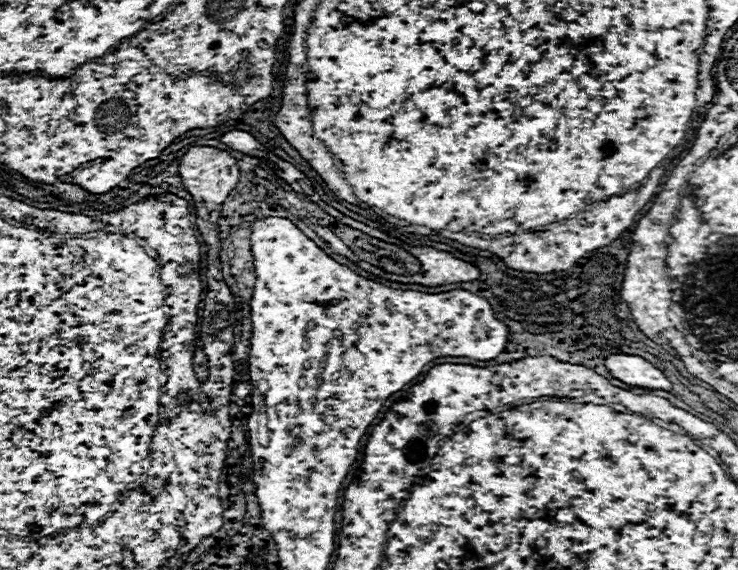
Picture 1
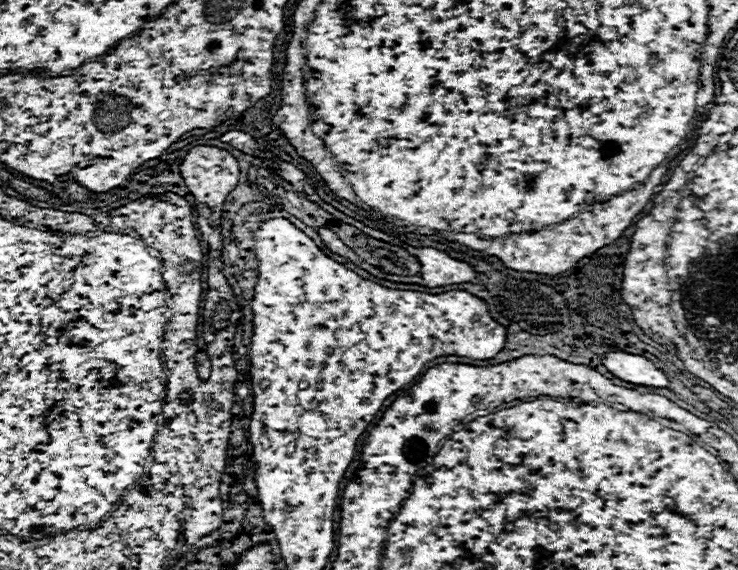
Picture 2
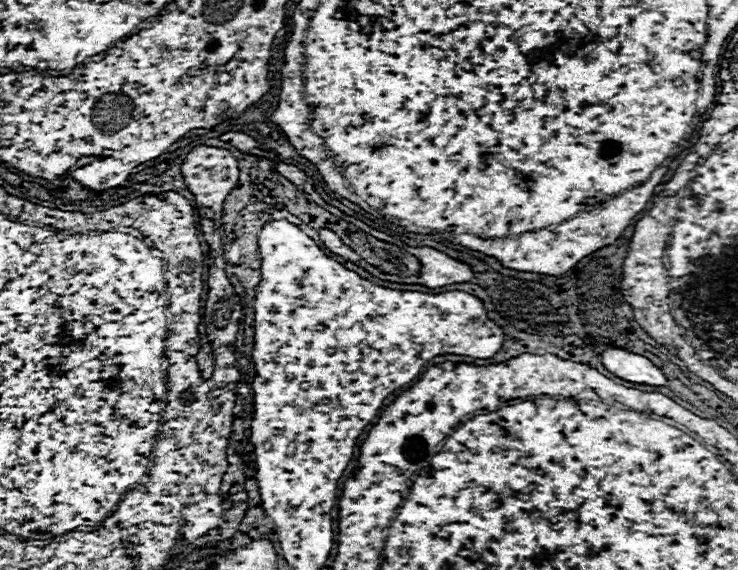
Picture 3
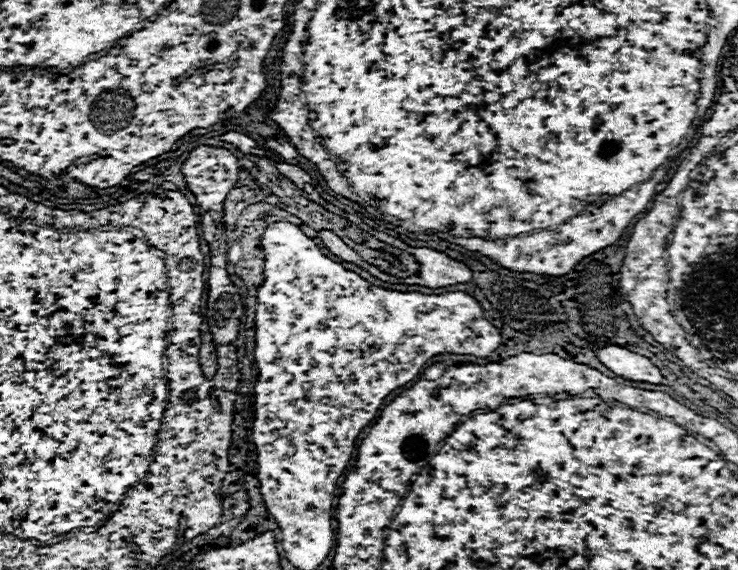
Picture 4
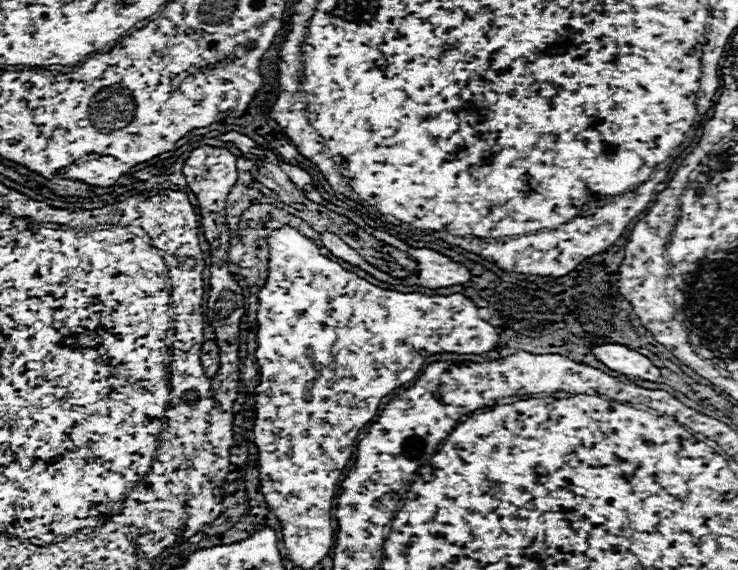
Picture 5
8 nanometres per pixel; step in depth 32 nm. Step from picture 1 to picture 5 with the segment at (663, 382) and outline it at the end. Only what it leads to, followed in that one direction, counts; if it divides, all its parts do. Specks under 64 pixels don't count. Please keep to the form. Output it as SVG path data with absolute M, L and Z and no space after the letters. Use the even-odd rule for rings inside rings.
M602 344L602 346L592 346L590 352L604 362L608 368L626 374L630 378L642 378L650 382L658 382L660 370L642 354L630 350L624 344Z

